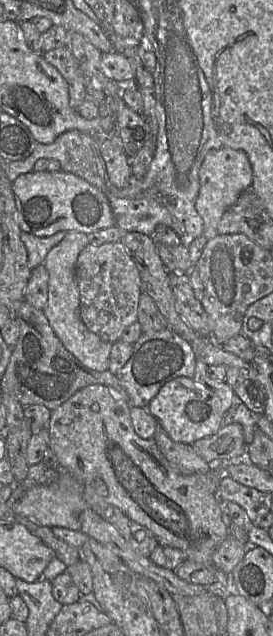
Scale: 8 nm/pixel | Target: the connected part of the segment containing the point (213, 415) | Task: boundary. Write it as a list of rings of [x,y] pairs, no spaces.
[[[183,376],[165,383],[147,405],[147,410],[174,442],[183,444],[192,444],[215,434],[221,428],[224,416],[218,396],[205,388],[198,388],[192,378]]]

